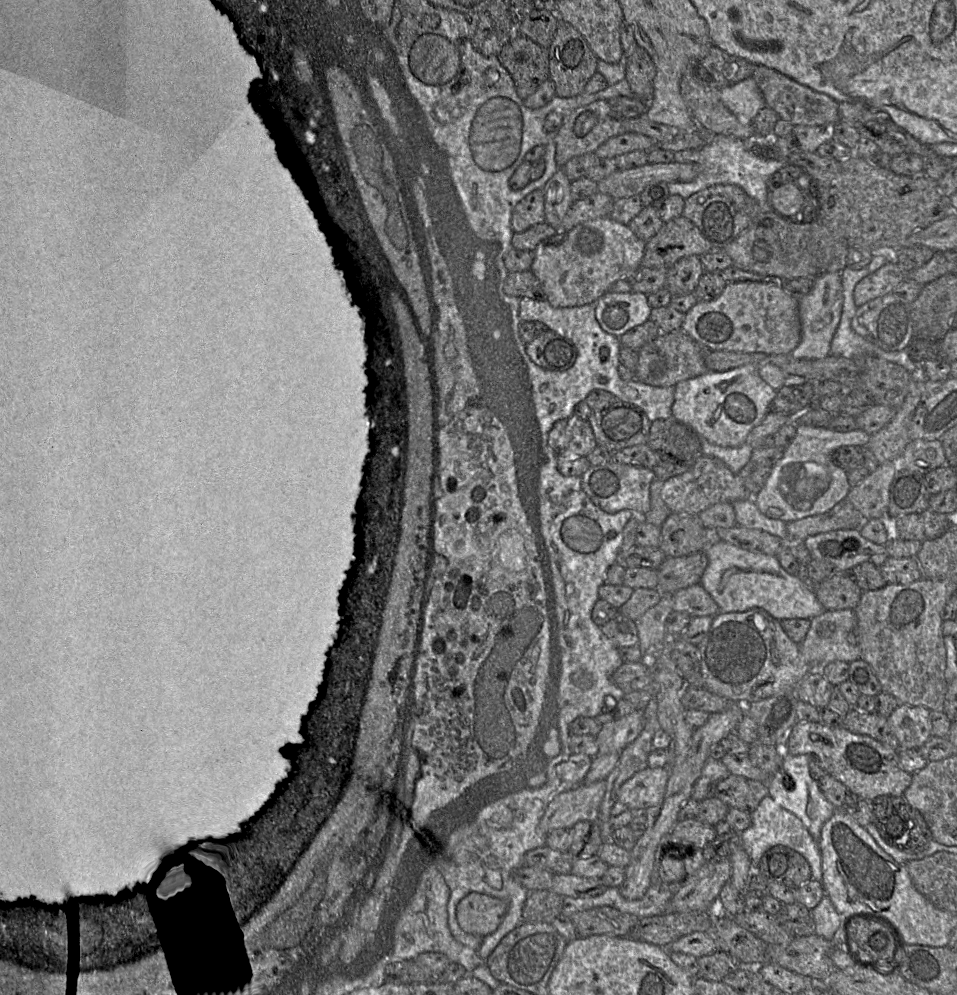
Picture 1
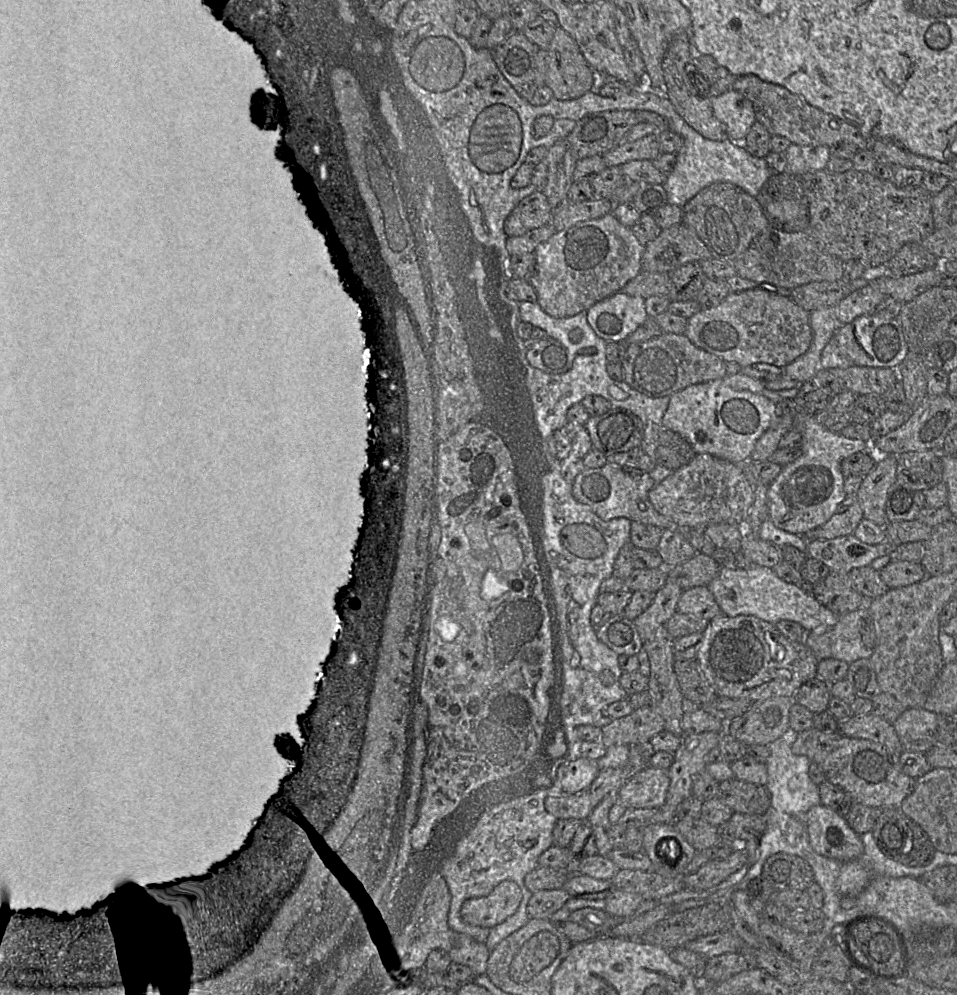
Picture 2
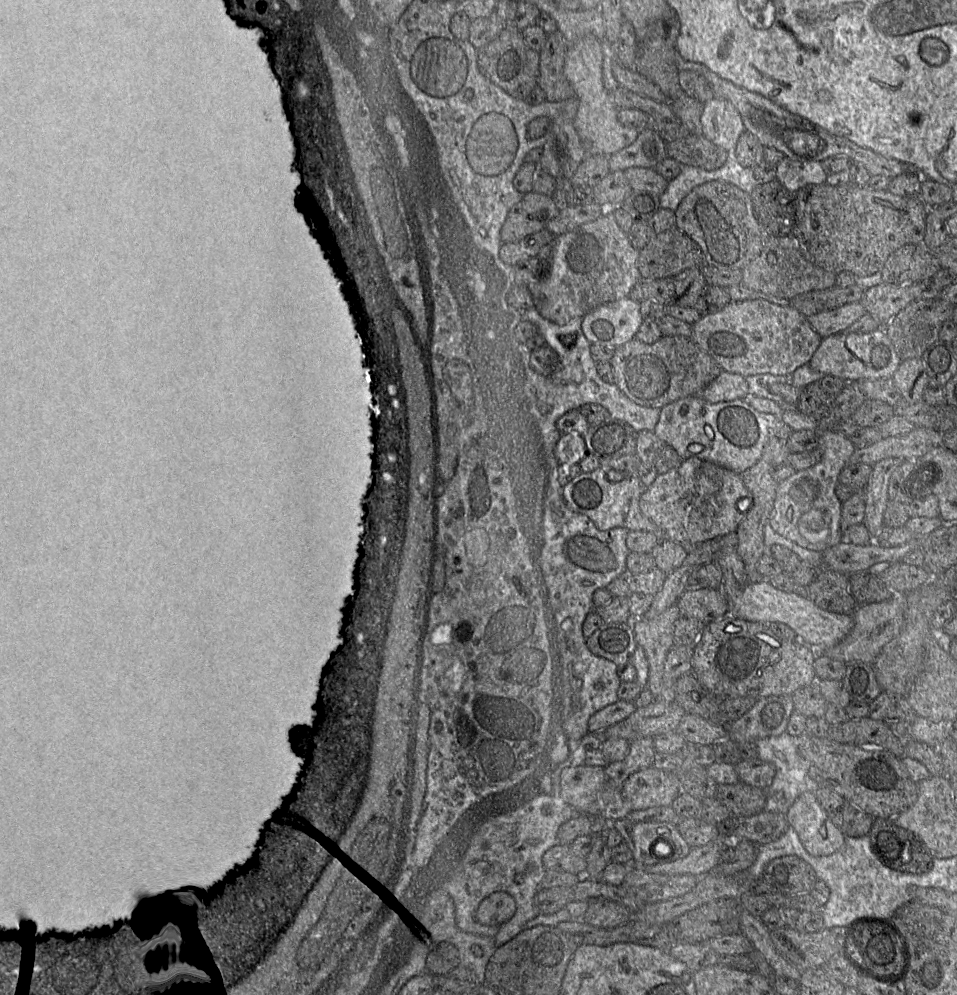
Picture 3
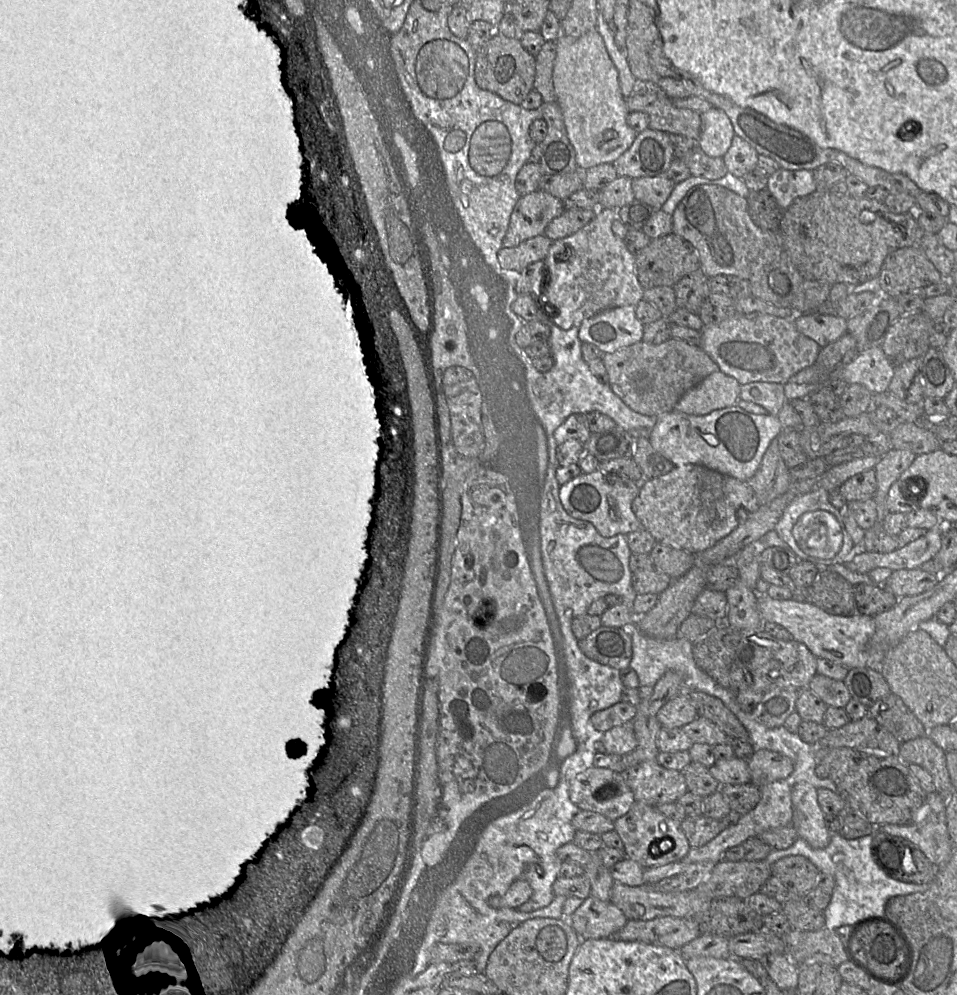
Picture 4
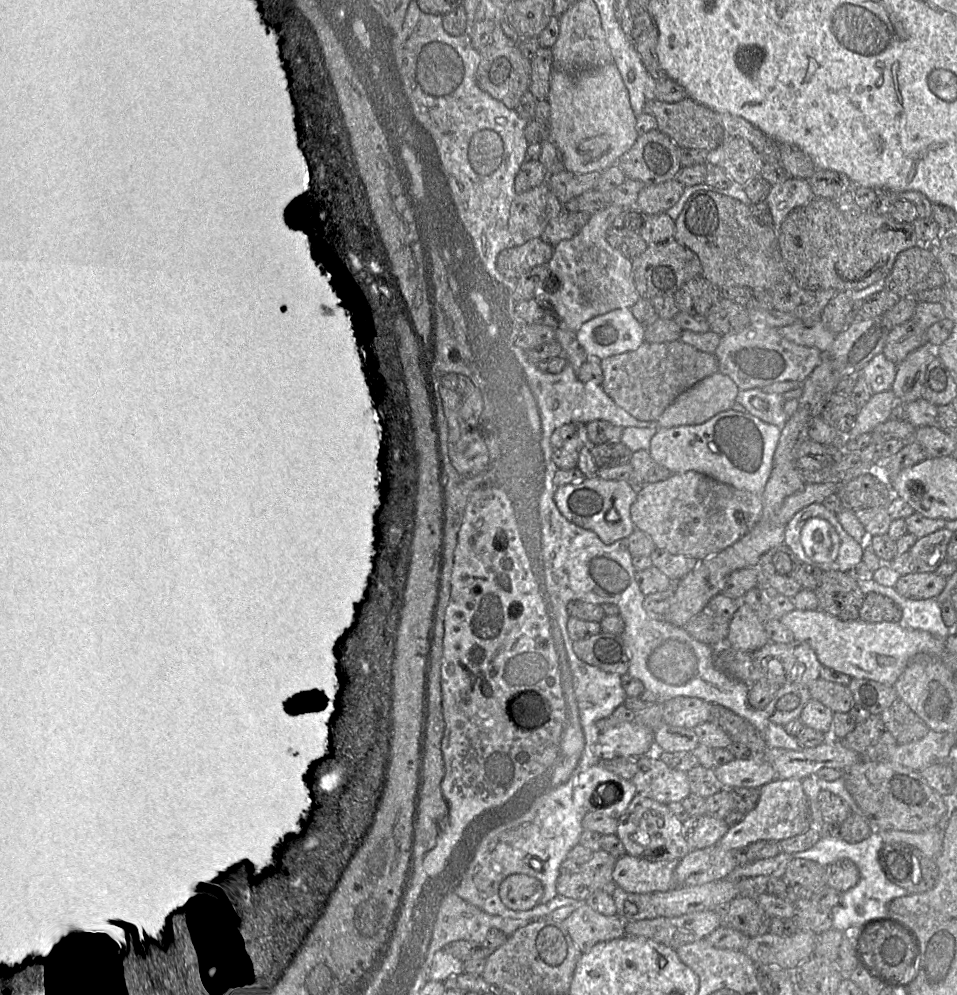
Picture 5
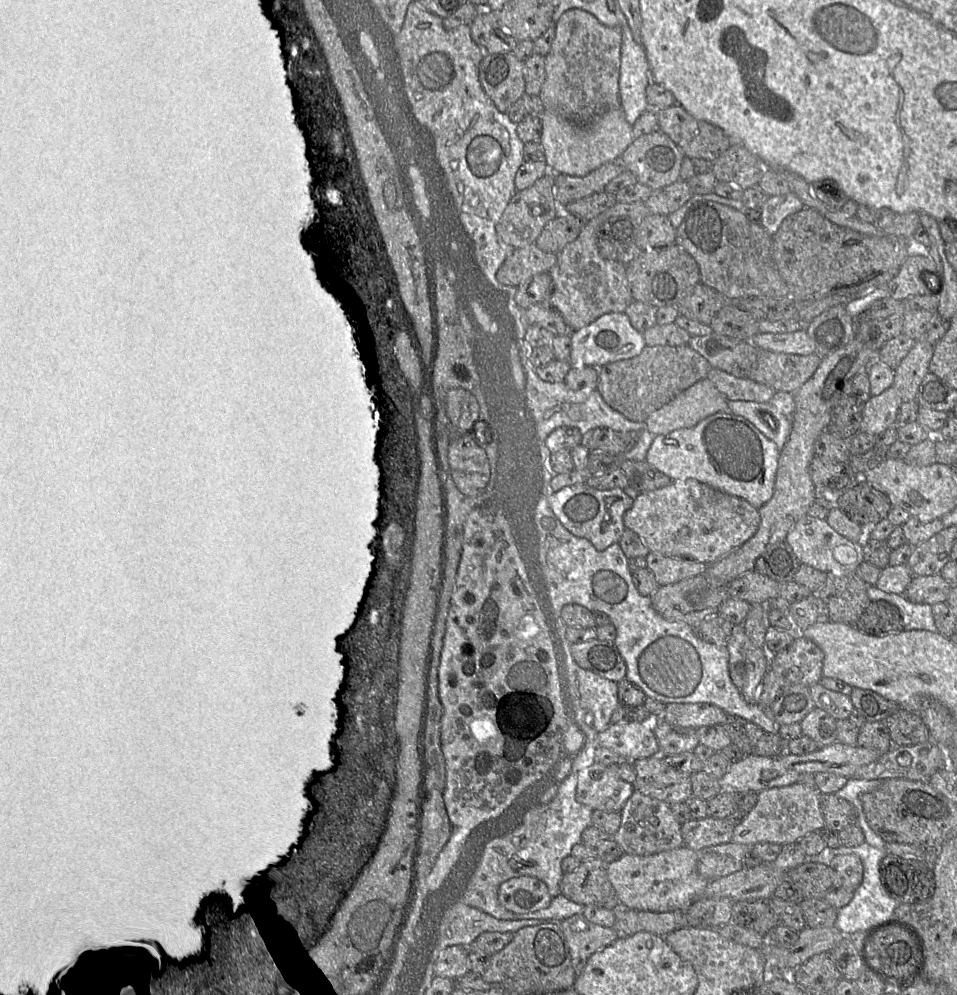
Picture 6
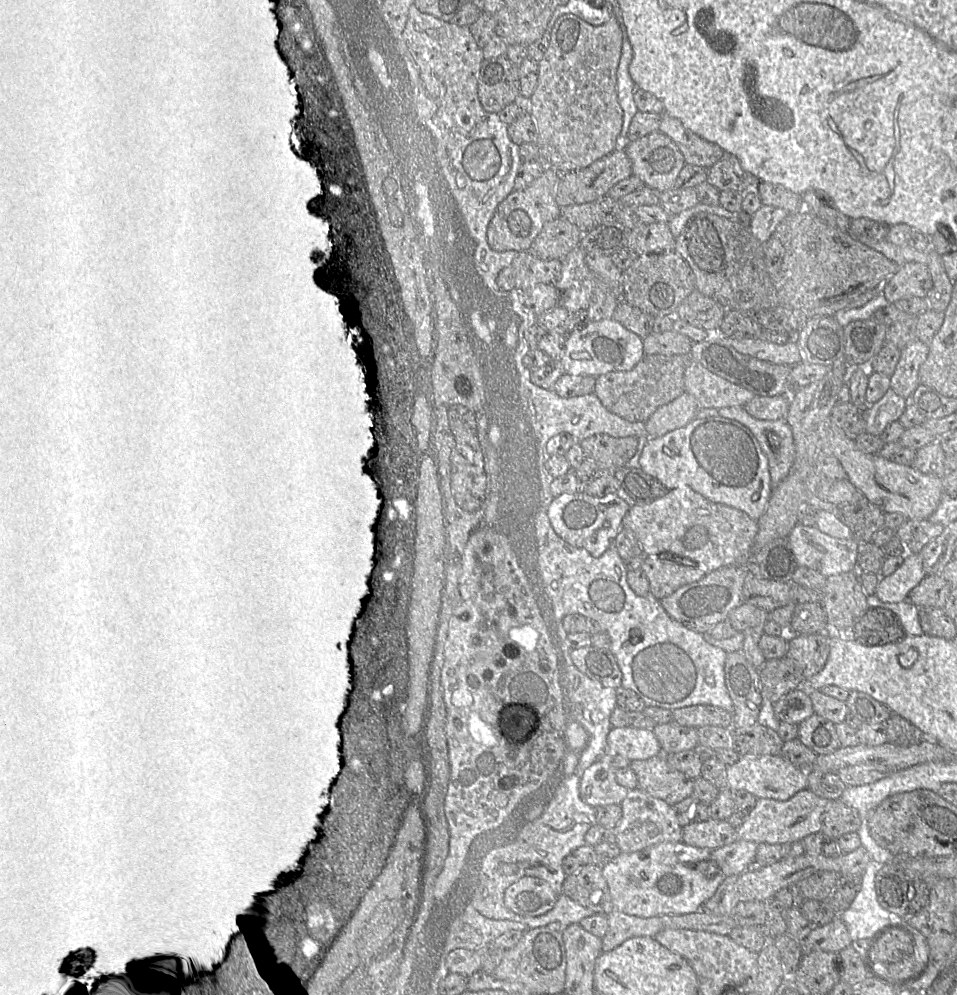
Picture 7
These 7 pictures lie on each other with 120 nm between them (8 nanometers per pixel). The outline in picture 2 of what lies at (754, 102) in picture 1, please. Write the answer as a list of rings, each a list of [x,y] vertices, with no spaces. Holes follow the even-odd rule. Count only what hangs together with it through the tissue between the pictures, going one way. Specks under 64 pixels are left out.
[[[730,89],[711,98],[714,116],[725,126],[727,138],[742,142],[756,121],[752,102]]]

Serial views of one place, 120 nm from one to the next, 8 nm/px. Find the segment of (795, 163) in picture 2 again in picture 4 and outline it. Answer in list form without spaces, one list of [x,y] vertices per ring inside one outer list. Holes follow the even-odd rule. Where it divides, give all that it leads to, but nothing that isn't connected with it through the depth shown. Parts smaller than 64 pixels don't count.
[[[779,169],[769,176],[767,188],[784,211],[800,197],[817,191],[812,171]]]

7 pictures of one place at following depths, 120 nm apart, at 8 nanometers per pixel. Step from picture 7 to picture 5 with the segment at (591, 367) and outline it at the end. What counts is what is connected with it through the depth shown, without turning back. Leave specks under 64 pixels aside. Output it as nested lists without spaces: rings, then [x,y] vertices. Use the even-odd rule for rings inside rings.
[[[620,308],[585,322],[575,338],[589,359],[603,360],[638,349],[645,342],[644,331],[630,308]]]

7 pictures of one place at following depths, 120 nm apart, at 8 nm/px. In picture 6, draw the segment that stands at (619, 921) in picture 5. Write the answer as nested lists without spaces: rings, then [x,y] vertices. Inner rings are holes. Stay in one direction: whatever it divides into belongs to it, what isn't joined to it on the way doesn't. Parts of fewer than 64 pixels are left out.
[[[575,914],[563,920],[560,927],[569,945],[576,977],[582,973],[592,954],[618,939],[614,928],[594,924],[583,914]]]

